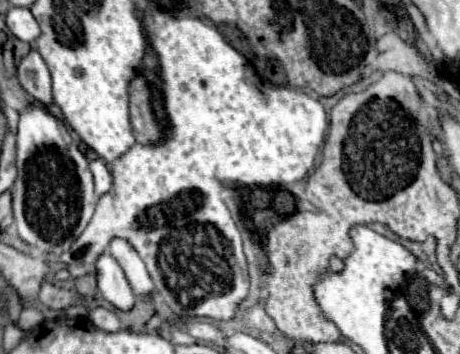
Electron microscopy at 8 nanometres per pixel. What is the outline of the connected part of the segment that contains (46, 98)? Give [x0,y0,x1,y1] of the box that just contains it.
[18,50,52,104]

